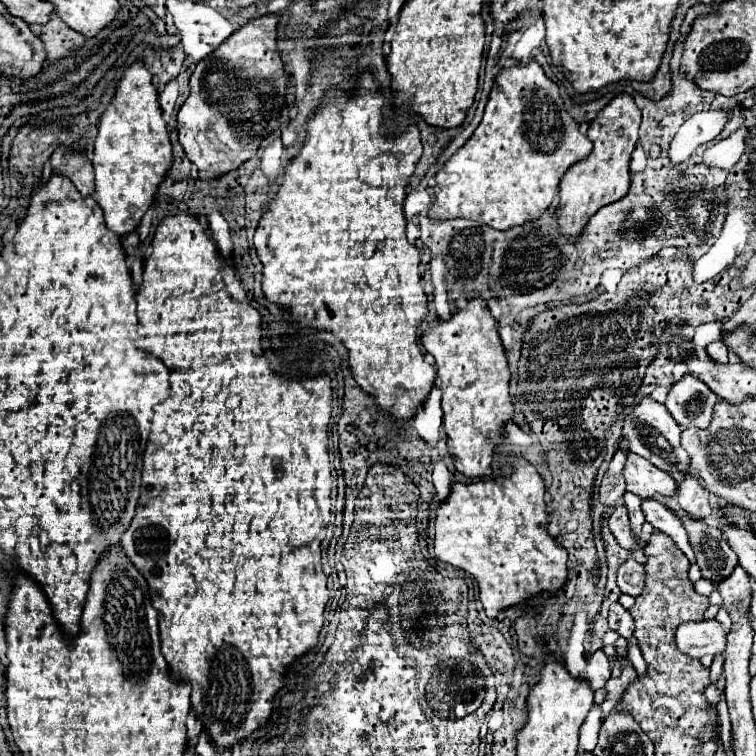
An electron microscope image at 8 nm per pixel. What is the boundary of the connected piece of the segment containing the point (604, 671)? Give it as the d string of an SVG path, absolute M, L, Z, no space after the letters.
M596 650L586 658L586 676L590 680L592 690L598 690L606 684L606 680L610 678L610 662L604 650Z

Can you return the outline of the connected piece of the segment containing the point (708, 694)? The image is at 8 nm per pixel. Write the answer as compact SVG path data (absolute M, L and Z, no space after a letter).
M724 680L716 682L716 684L710 684L704 692L704 695L712 704L716 705L717 702L720 702L720 694L724 690Z

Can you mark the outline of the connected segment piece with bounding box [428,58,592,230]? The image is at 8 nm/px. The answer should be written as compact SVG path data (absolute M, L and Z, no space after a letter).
M530 58L528 64L514 62L510 68L502 68L494 78L482 122L478 124L474 134L434 176L436 202L428 210L428 216L438 220L470 218L496 230L520 226L526 220L538 218L552 204L564 172L574 162L586 158L590 152L592 142L578 130L578 122L564 108L558 86L544 74L542 66L534 58Z

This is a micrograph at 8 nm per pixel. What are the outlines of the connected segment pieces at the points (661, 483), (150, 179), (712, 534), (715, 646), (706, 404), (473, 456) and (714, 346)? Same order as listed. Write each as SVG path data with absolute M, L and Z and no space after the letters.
M626 454L626 466L622 470L626 490L640 498L668 498L676 494L676 480L662 470L656 470L648 460L638 454Z
M132 62L124 70L112 102L100 116L92 166L96 178L94 200L104 210L106 226L118 236L134 232L150 208L158 184L172 166L172 146L158 102L158 90L152 86L152 76L140 62Z
M672 510L672 514L680 518L680 522L684 524L688 532L702 576L712 580L714 584L730 576L730 572L734 570L738 562L736 562L736 554L728 546L728 542L722 538L720 528L712 528L698 518L688 518L688 514L684 514L682 510Z
M700 620L700 622L684 622L676 628L676 646L682 654L690 656L690 658L702 658L706 654L716 656L724 650L726 646L726 632L722 630L722 626L716 620Z
M684 374L670 386L664 404L680 426L708 428L712 420L712 406L716 402L716 394L712 394L704 382L692 374Z
M480 296L466 300L464 308L452 312L448 320L436 320L422 334L422 344L434 356L442 388L444 430L454 466L468 478L490 476L494 448L502 442L500 430L512 420L514 408L508 394L508 360L498 336L498 326Z
M716 340L716 342L708 344L706 352L708 352L710 356L714 356L716 362L728 362L728 360L730 360L730 352L728 352L728 348L724 346L722 340Z

